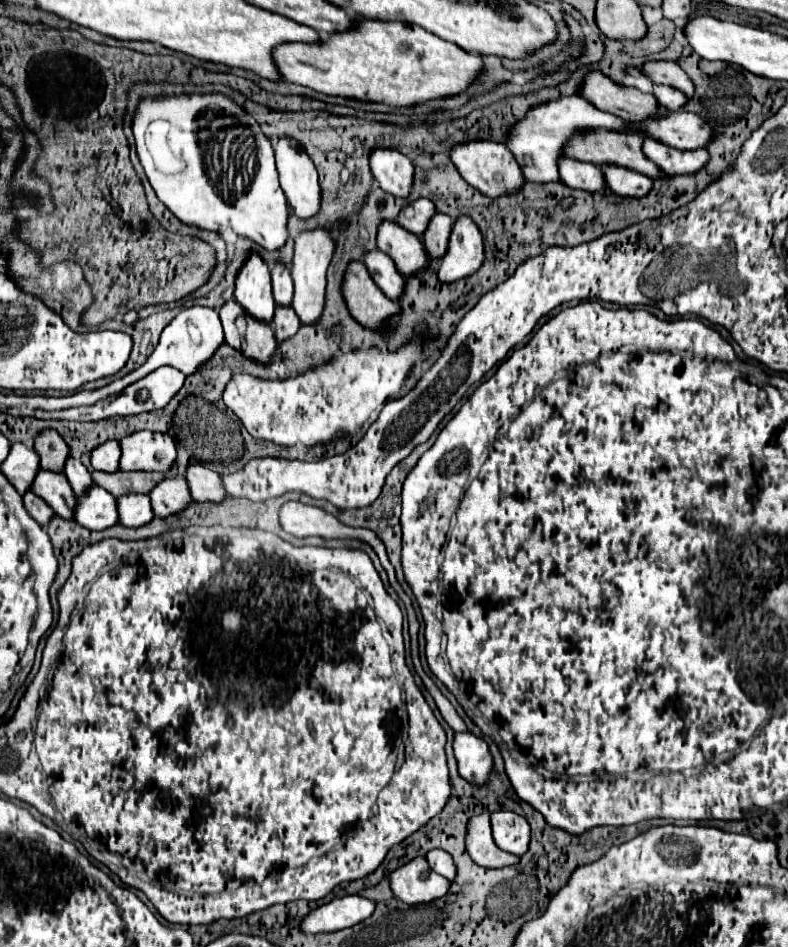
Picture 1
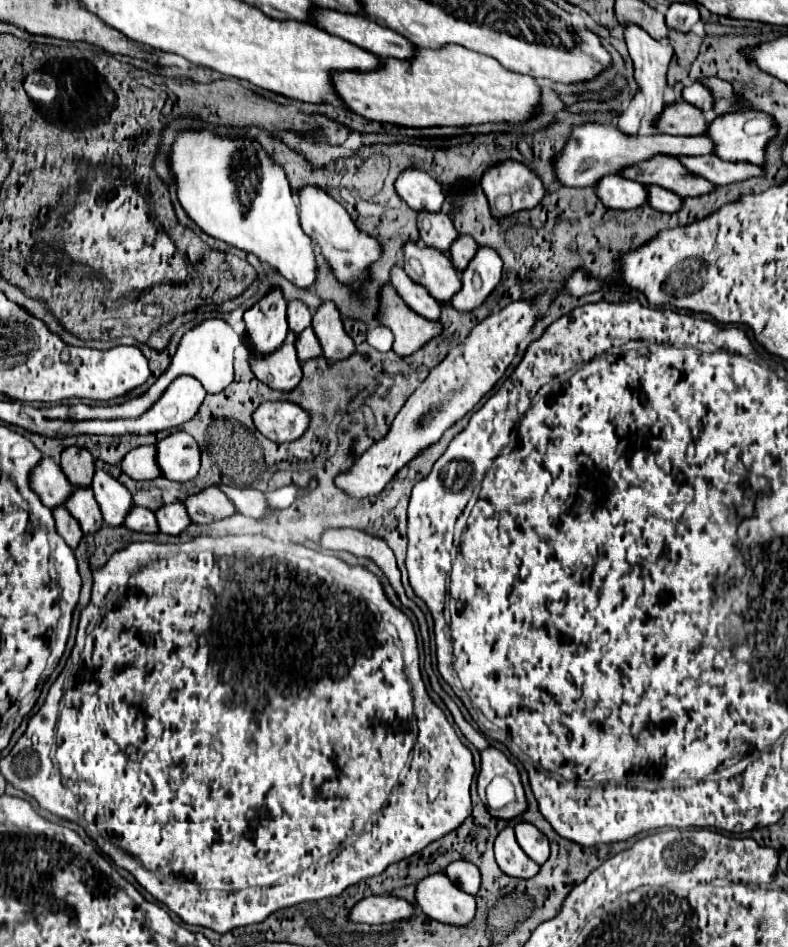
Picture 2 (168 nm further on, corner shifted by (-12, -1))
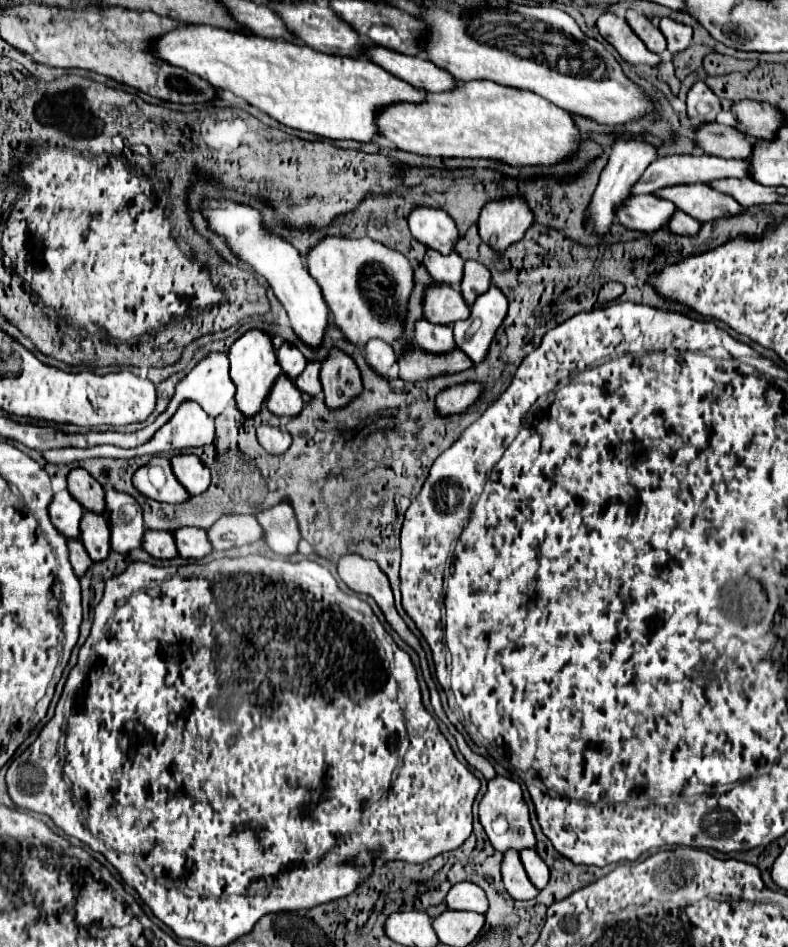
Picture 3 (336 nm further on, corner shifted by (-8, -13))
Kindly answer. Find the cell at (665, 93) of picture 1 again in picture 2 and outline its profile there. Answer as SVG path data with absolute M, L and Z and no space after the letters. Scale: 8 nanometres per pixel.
M698 81L688 85L688 87L684 87L682 97L684 97L684 101L688 101L690 105L694 105L694 107L698 107L702 111L708 111L712 107L712 95Z

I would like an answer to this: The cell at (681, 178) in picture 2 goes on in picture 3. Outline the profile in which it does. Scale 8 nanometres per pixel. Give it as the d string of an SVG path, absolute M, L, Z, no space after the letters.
M676 185L660 189L656 195L672 201L680 211L688 213L700 223L742 215L746 211L734 197L720 193L710 185Z

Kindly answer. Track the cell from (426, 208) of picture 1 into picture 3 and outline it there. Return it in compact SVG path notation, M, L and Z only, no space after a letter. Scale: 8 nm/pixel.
M428 249L428 257L424 257L424 267L434 277L436 283L444 285L458 287L464 275L464 259L458 253L450 253L448 257L444 257L442 253Z

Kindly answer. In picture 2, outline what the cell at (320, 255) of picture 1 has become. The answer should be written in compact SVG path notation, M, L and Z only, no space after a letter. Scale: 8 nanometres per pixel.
M322 301L316 313L312 315L312 329L322 345L326 357L340 359L348 357L354 349L352 339L344 333L342 317L332 301Z

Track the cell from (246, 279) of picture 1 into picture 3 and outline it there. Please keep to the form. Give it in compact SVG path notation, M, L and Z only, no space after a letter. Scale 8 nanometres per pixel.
M252 329L232 345L228 357L230 357L230 377L236 385L236 409L246 419L250 419L260 413L262 405L266 403L266 397L270 395L272 385L276 383L276 377L280 375L280 365L272 349L272 339L266 333Z

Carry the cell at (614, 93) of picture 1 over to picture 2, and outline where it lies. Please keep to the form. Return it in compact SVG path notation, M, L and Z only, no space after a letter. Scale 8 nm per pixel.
M674 101L664 105L660 119L654 121L654 127L660 133L670 135L704 135L708 121L700 109L688 105L686 101Z

